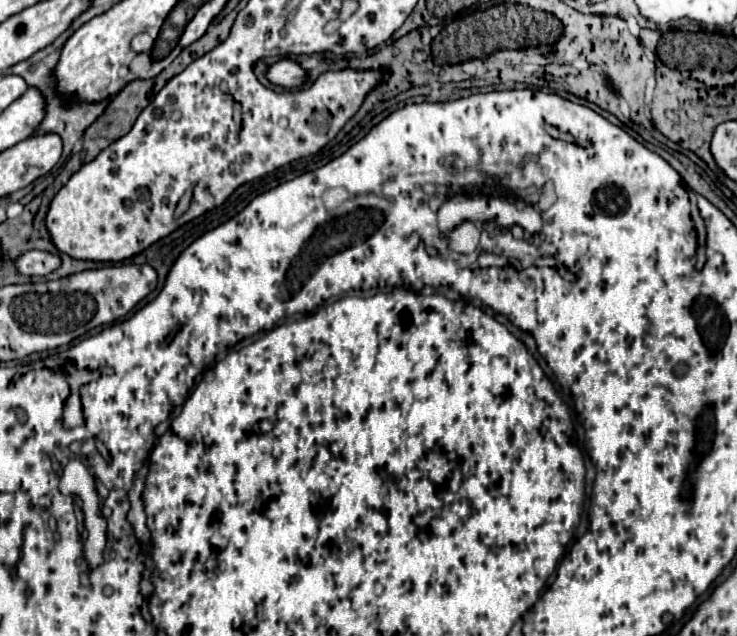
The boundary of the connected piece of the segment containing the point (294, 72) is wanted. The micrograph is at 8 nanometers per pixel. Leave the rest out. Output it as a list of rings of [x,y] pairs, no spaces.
[[[280,59],[280,61],[276,61],[274,65],[270,65],[266,69],[266,79],[272,85],[292,89],[292,87],[298,87],[298,85],[302,85],[306,81],[306,71],[296,61]]]

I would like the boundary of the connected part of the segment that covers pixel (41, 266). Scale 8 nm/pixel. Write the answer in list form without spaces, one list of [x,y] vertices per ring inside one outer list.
[[[26,251],[14,259],[14,265],[20,275],[34,277],[34,275],[52,273],[60,265],[60,259],[56,255],[50,255],[44,251]]]

